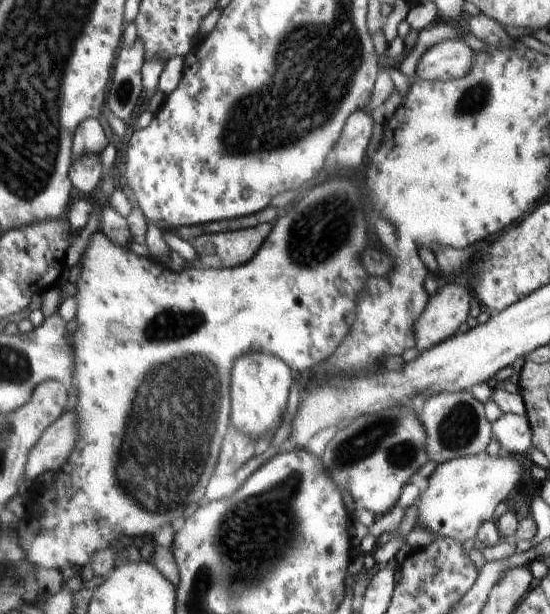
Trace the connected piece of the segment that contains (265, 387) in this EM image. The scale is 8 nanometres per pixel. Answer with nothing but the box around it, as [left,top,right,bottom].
[230,353,291,439]

